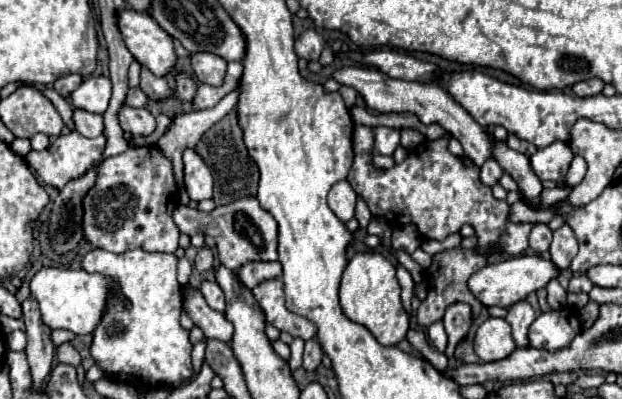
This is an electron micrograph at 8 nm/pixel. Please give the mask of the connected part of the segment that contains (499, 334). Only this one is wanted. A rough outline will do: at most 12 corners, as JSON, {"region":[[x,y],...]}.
{"region":[[504,319],[484,321],[474,351],[484,363],[516,349]]}

